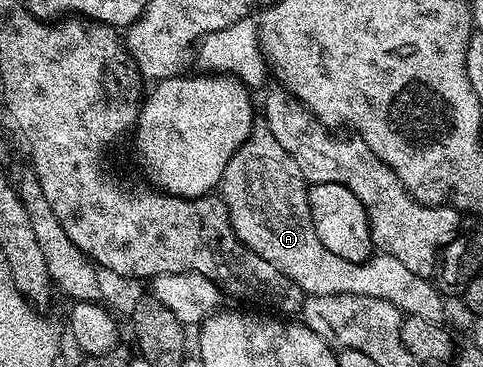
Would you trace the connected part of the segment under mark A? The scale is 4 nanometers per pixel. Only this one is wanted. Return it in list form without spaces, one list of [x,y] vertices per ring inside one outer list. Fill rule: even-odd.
[[[268,127],[254,128],[246,141],[231,155],[230,162],[222,173],[219,184],[221,202],[227,207],[231,227],[235,235],[247,248],[255,251],[267,263],[279,267],[289,281],[296,283],[308,296],[315,295],[371,295],[375,299],[387,299],[402,314],[422,317],[428,321],[437,321],[441,313],[441,297],[437,294],[438,286],[428,277],[415,275],[415,271],[403,267],[399,259],[378,252],[368,261],[351,263],[347,259],[339,259],[339,255],[331,255],[323,243],[319,243],[319,235],[315,235],[315,227],[311,223],[309,210],[309,185],[305,176],[299,171],[299,163],[279,147],[279,139],[271,135]]]

